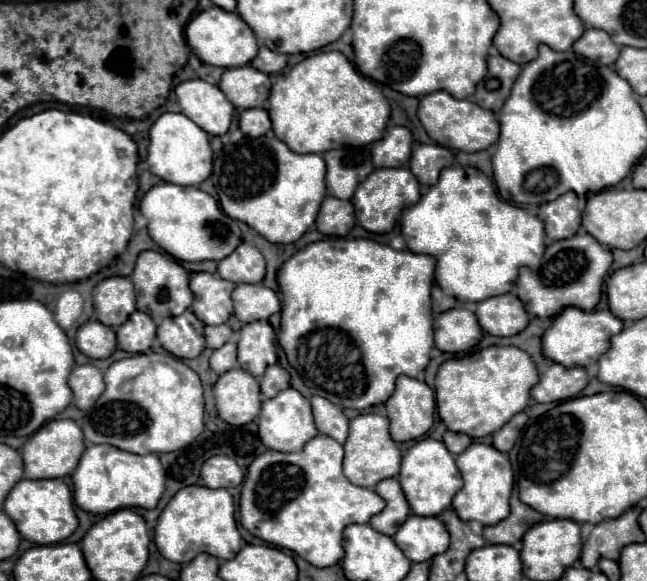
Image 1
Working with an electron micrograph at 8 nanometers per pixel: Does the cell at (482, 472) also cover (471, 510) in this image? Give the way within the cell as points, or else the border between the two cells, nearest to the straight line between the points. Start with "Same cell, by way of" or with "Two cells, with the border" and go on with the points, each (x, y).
Same cell, by way of (473, 496)

